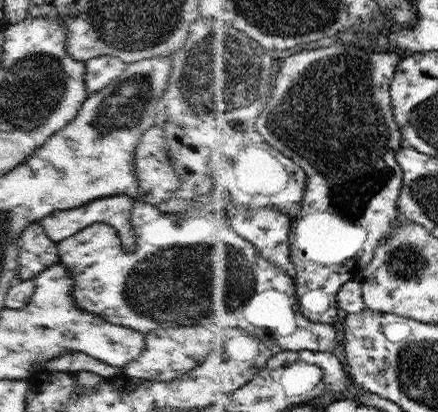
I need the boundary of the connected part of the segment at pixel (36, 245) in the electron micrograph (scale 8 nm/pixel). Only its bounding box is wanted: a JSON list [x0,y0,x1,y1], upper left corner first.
[18,221,59,279]

